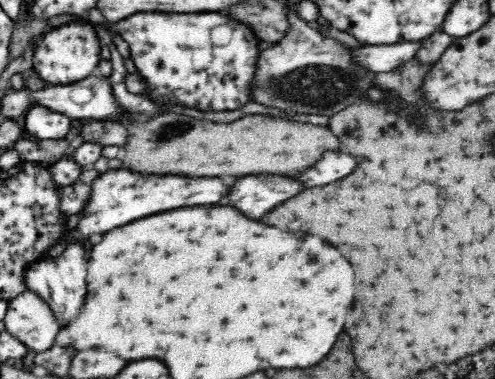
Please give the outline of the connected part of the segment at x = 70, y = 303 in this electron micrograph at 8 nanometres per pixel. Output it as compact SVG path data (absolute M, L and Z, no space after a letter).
M75 228L69 229L68 234L69 239L61 256L33 262L25 272L27 288L39 294L51 307L61 328L73 324L73 320L83 312L85 296L87 296L87 250L83 248L83 243L75 238L75 234L78 234Z

